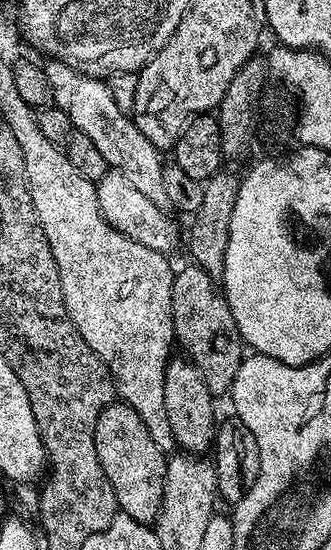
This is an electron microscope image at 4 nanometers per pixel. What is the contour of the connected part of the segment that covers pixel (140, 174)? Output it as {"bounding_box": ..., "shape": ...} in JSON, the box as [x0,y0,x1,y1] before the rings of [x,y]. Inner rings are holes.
{"bounding_box":[44,59,169,210],"shape":[[[53,59],[47,60],[44,68],[48,83],[52,83],[54,104],[68,115],[68,119],[72,119],[75,130],[88,135],[88,139],[96,143],[111,170],[122,173],[124,179],[128,179],[128,183],[142,194],[148,195],[156,207],[169,210],[168,194],[164,191],[163,154],[155,145],[148,143],[144,135],[140,135],[140,127],[136,127],[133,116],[116,107],[109,84],[103,78],[89,77]]]}

